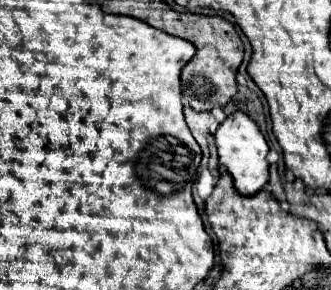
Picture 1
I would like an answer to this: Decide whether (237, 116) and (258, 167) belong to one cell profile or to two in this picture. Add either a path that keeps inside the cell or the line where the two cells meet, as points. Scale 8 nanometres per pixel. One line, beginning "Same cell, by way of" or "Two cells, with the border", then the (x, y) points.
Same cell, by way of (252, 141), (257, 166)

